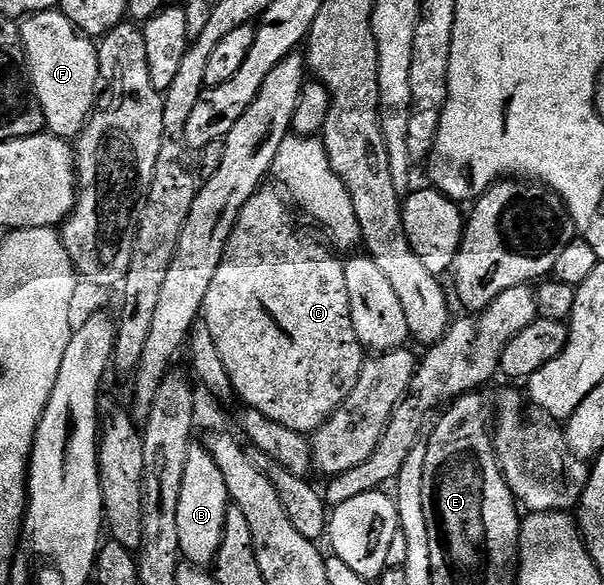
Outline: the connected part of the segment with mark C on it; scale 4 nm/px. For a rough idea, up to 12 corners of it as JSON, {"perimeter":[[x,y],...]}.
{"perimeter":[[270,184],[201,318],[244,407],[311,436],[357,388],[343,262]]}

